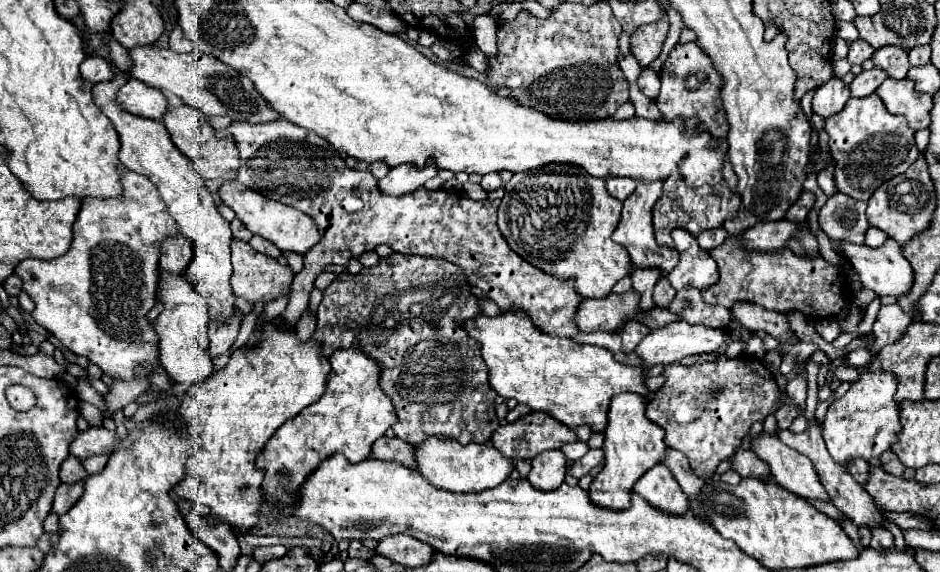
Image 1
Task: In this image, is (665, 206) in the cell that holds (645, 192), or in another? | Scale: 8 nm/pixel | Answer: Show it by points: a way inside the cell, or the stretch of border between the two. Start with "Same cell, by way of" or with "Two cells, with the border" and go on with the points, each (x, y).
Two cells, with the border (663, 182), (663, 195), (656, 201), (652, 211), (654, 235), (656, 243), (660, 247), (674, 248)

